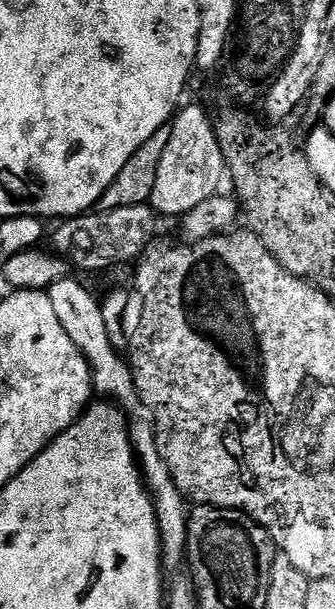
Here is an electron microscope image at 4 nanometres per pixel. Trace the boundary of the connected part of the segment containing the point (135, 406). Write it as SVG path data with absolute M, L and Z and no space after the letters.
M65 277L58 279L48 288L52 301L52 309L56 309L58 324L62 331L72 337L72 341L80 349L80 353L90 364L90 377L92 387L99 396L113 401L124 412L128 420L128 434L130 442L134 445L134 454L140 464L143 480L153 498L154 511L158 515L158 533L160 536L160 551L163 556L174 559L186 548L186 524L188 522L188 503L183 495L178 492L174 478L162 454L158 451L156 437L154 436L154 418L148 405L142 403L138 395L138 388L134 385L134 372L130 370L129 362L114 353L115 343L105 329L107 312L102 311L93 293L78 279Z

